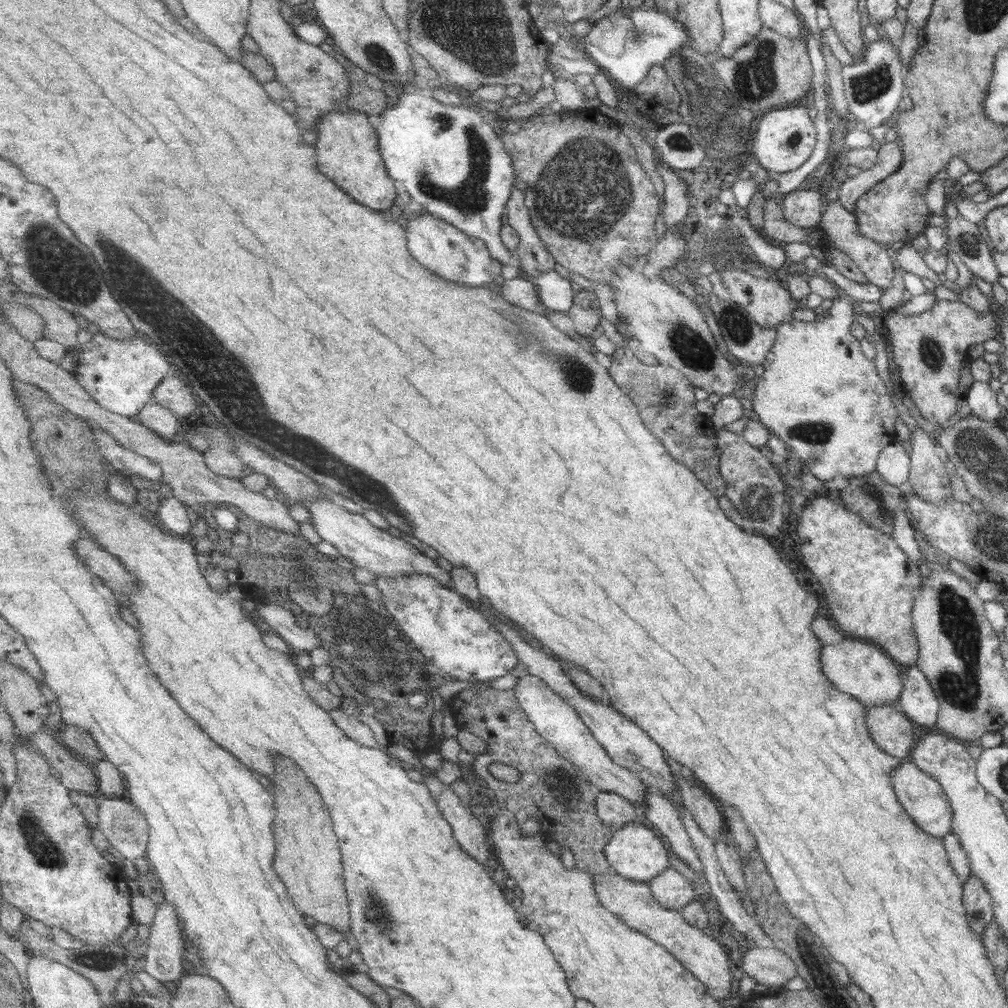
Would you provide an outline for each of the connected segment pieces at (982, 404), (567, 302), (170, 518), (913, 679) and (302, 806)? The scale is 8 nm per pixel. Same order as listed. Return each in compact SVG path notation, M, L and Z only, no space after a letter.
M974 381L967 396L971 415L996 424L1006 413L996 401L996 393L990 389L987 382Z
M554 270L544 273L536 280L536 284L544 310L565 313L572 310L578 298L572 280L567 280Z
M176 496L162 498L157 518L164 528L176 535L190 534L193 520L190 520L188 507Z
M915 665L904 676L903 691L896 706L916 725L937 724L938 699L926 676Z
M274 755L274 762L277 762L277 770L280 770L280 772L276 773L278 778L271 780L272 782L276 782L276 788L278 788L278 792L276 792L276 798L278 798L276 808L280 808L280 820L276 820L276 834L280 836L280 856L276 858L278 876L286 882L288 888L290 888L290 892L292 892L292 897L298 900L300 910L302 910L304 914L312 914L317 922L335 926L340 932L344 932L346 936L346 934L353 932L352 917L350 914L352 908L350 908L350 900L348 900L348 888L346 888L346 876L344 876L344 864L342 864L342 858L344 858L344 856L342 856L342 848L340 848L340 838L338 838L338 834L336 834L336 830L334 830L334 820L332 820L332 816L330 816L330 810L328 810L328 806L326 806L326 802L324 802L319 788L306 776L307 772L304 772L304 769L296 763L294 759L282 755Z

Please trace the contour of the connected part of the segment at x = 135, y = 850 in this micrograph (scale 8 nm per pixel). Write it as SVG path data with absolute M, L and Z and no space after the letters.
M106 798L100 804L99 829L121 858L147 858L151 844L151 824L146 813L125 798Z

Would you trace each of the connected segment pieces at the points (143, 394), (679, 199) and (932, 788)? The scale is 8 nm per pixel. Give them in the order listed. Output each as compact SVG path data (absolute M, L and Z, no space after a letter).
M100 331L82 347L74 371L78 382L98 404L127 417L138 416L148 404L154 402L156 387L172 372L172 359L142 333L135 338L120 340Z
M658 160L656 169L664 180L666 226L668 229L677 225L682 226L686 218L689 218L688 212L690 212L690 207L692 207L688 184L680 178L680 174L682 176L684 174L672 169L661 160Z
M905 759L889 773L901 807L925 833L942 839L952 832L953 810L949 798L937 780L922 772L911 760Z

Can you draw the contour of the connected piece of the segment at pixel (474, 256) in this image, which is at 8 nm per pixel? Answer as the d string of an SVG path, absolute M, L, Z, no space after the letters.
M426 209L417 217L408 218L409 245L415 258L434 273L460 284L476 287L495 287L498 276L502 276L503 264L492 256L487 242L476 236L470 236L456 225L450 224Z

